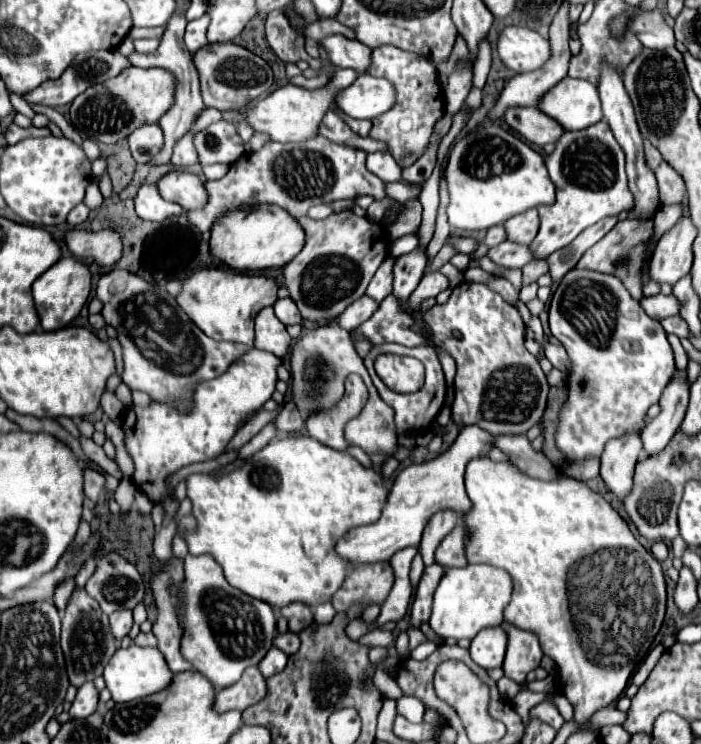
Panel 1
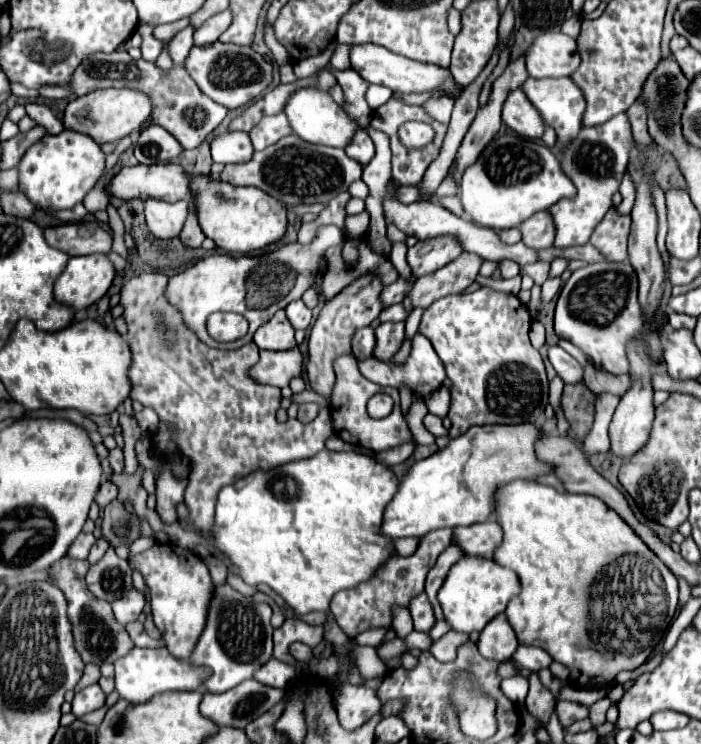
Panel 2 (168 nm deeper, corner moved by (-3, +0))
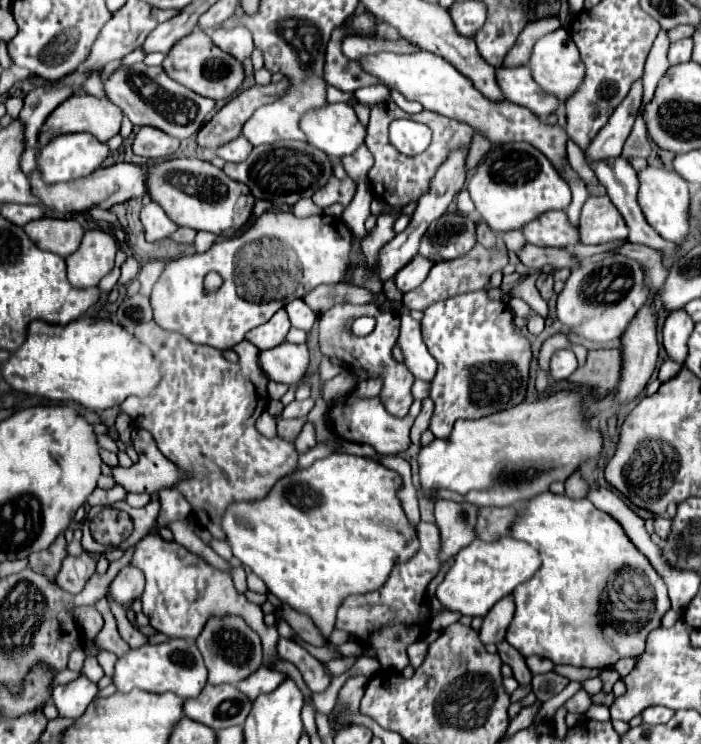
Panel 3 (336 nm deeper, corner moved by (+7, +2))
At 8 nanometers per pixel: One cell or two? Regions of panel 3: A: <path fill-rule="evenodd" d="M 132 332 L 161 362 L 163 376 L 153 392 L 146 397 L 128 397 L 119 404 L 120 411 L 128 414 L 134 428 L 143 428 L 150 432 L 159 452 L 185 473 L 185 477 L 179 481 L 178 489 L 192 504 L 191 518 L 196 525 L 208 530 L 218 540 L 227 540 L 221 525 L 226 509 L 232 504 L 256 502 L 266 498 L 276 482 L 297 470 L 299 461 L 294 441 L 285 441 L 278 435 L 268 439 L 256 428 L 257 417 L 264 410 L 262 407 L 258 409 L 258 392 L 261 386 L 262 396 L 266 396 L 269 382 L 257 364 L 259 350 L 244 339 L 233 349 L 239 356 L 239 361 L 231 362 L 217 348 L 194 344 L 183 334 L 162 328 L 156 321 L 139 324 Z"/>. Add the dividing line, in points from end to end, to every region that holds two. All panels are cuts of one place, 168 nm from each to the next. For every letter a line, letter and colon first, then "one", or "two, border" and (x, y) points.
A: one

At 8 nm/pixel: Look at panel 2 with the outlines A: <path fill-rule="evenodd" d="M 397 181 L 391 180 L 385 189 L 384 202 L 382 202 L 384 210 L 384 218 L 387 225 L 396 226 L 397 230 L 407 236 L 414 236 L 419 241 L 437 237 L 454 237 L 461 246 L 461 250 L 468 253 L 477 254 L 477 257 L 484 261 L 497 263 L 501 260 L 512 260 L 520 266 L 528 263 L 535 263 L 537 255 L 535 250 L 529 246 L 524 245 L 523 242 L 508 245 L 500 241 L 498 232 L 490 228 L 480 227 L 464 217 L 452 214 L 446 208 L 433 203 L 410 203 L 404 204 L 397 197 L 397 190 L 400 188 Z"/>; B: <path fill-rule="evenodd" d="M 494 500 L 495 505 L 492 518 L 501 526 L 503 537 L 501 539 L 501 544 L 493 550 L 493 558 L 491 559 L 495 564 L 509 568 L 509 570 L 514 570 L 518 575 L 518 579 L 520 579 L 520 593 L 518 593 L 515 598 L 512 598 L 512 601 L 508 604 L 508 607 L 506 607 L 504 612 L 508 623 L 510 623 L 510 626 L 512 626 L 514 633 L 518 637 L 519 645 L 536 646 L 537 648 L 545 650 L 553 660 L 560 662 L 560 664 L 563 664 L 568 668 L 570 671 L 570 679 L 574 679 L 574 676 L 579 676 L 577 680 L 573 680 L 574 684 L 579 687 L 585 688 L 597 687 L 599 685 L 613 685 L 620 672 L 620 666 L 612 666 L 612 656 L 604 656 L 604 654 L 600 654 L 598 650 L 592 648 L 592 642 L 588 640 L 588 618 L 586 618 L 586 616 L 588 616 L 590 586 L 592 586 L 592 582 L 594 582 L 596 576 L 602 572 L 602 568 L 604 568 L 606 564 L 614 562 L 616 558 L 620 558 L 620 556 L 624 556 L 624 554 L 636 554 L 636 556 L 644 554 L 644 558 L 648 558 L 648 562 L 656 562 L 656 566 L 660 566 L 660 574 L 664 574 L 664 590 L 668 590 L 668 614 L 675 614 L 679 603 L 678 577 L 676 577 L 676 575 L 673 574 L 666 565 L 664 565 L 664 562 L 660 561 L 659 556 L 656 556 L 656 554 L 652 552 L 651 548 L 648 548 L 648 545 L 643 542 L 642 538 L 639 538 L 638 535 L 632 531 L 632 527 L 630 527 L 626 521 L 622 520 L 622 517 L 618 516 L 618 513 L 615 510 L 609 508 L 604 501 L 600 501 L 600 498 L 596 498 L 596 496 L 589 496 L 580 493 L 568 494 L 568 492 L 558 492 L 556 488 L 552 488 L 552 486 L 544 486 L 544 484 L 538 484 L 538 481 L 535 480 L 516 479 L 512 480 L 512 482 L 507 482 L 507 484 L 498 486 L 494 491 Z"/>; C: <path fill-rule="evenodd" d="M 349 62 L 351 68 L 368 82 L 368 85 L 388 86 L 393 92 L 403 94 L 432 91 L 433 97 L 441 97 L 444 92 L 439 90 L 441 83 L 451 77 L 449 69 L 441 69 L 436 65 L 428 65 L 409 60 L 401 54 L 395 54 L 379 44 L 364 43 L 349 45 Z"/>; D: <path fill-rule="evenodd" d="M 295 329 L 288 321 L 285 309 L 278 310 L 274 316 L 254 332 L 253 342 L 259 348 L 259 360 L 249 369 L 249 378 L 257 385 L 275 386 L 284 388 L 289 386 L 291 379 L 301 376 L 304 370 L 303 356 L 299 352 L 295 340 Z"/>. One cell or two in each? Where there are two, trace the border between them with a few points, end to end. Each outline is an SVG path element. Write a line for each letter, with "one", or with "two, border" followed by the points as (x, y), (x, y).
A: one
B: one
C: one
D: two, border (296, 347), (284, 350), (259, 349)

